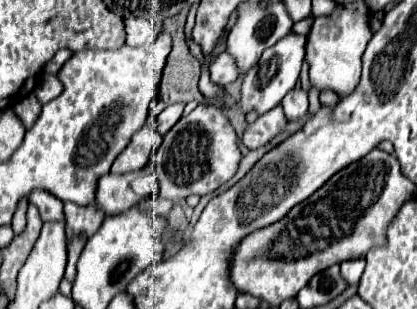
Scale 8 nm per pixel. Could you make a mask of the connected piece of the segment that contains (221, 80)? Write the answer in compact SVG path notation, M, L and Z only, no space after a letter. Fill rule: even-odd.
M223 52L215 62L211 62L209 70L211 70L211 82L219 84L219 86L227 86L227 84L235 82L241 74L235 60L227 52Z

